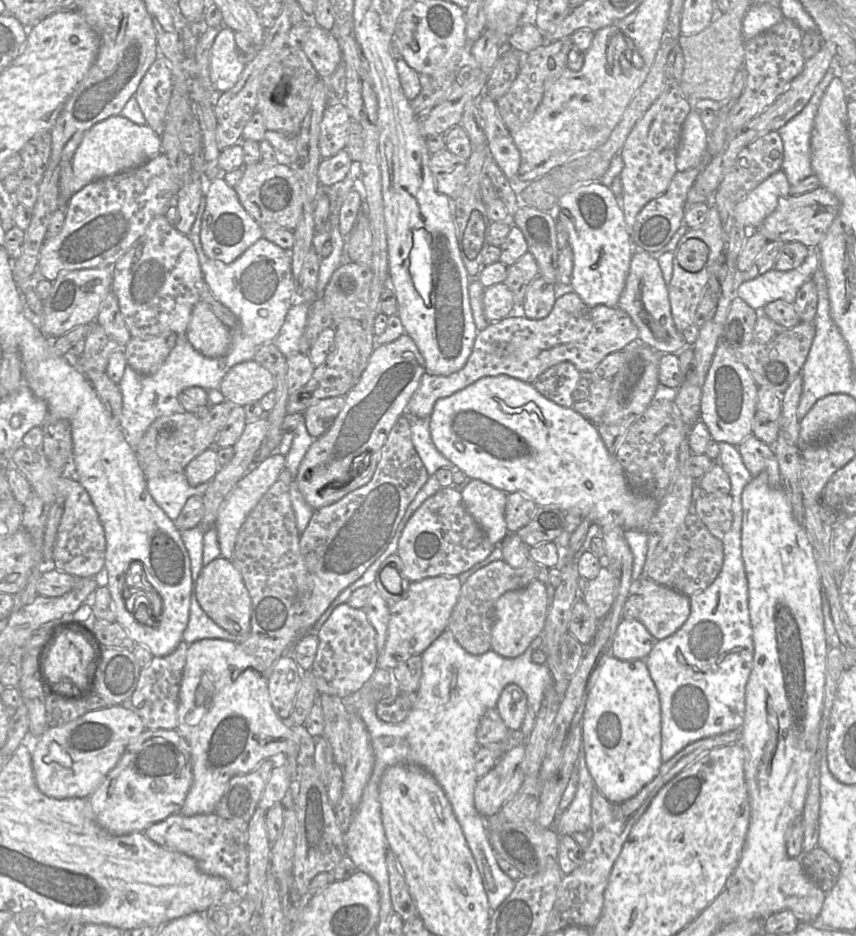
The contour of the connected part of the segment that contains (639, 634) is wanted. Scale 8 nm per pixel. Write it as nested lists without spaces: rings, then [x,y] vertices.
[[[623,618],[612,640],[611,654],[620,660],[645,660],[655,639],[639,619]]]

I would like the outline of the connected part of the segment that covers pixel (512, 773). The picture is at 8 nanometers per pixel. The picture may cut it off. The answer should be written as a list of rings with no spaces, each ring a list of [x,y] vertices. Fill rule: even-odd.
[[[525,745],[507,751],[496,765],[479,778],[474,792],[474,805],[478,813],[491,817],[519,790],[526,779],[523,771]]]

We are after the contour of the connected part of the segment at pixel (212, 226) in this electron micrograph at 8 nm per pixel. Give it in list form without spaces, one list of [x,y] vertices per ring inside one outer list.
[[[222,175],[209,182],[200,232],[201,244],[205,254],[212,260],[229,264],[262,237],[262,226],[244,209],[234,187],[228,185]]]

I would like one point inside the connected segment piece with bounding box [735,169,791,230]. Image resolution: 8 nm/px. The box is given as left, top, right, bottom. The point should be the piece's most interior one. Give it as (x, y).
(751, 211)

